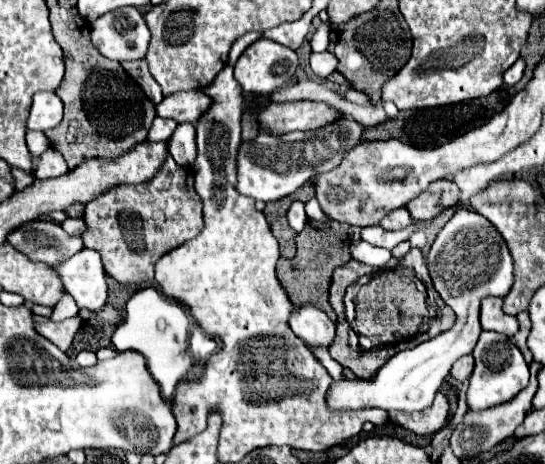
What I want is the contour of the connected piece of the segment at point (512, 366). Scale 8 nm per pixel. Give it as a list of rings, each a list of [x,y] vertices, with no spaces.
[[[481,332],[473,356],[475,356],[475,370],[469,378],[469,388],[467,388],[469,410],[487,410],[505,404],[513,400],[521,392],[521,388],[529,384],[529,366],[523,360],[519,348],[505,334]]]

